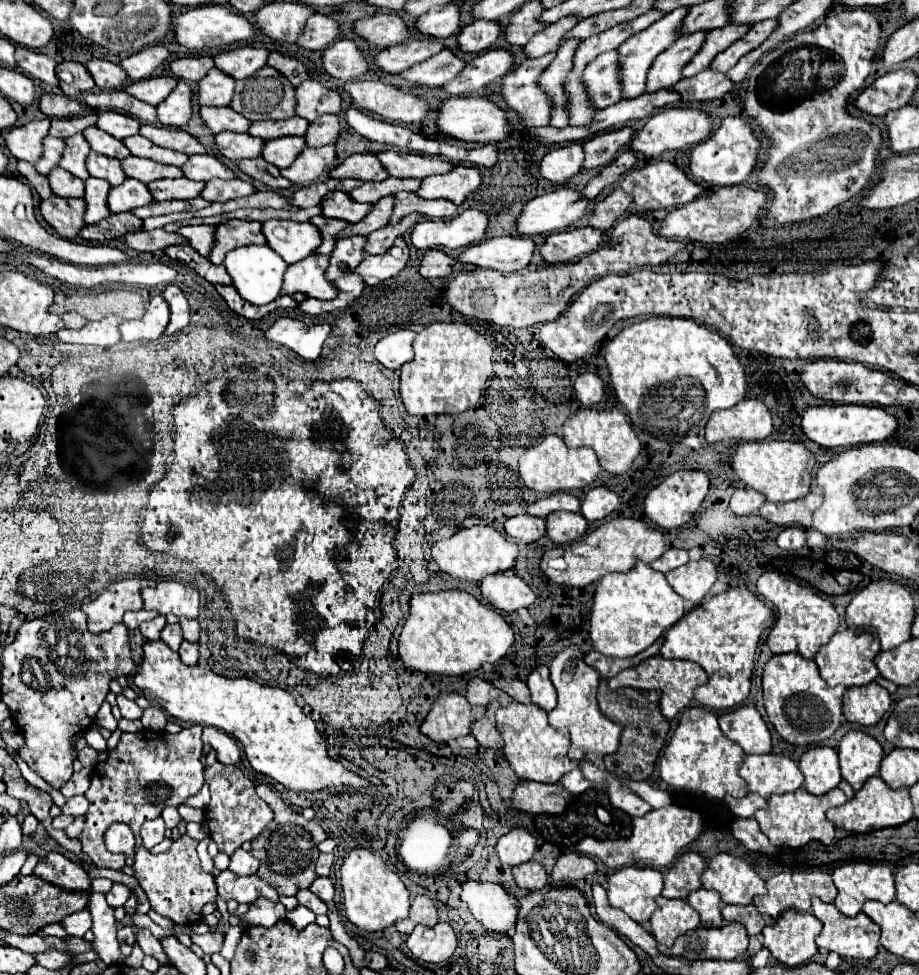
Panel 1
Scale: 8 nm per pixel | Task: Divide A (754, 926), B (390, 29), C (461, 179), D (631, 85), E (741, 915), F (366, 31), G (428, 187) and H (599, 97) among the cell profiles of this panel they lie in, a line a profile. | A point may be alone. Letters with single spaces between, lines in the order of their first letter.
A E
B F
C G
D
H

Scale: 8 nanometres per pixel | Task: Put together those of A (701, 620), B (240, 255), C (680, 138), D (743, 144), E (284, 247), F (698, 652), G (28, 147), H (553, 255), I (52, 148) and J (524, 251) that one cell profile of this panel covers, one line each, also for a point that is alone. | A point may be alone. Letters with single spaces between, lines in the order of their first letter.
A F
B
C
D
E
G
H
I
J

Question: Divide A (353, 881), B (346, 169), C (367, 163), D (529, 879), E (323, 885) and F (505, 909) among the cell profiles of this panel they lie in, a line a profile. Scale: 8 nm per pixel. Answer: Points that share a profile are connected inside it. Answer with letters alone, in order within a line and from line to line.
A
B C
D
E
F

